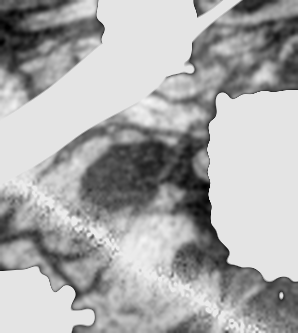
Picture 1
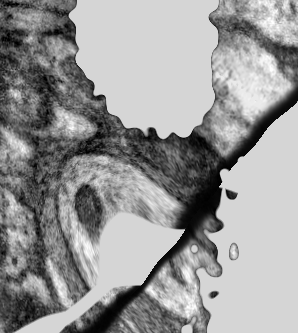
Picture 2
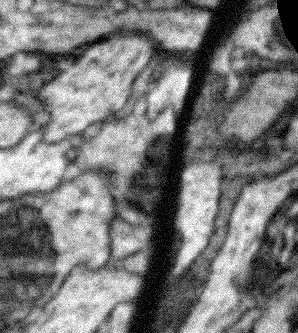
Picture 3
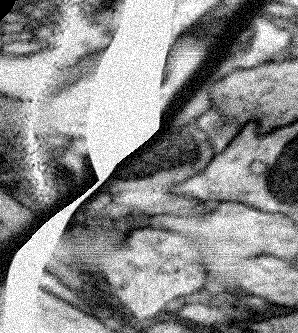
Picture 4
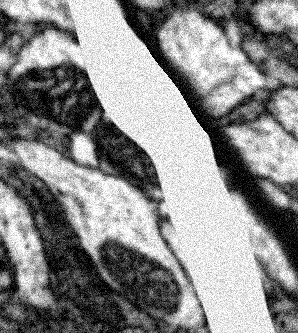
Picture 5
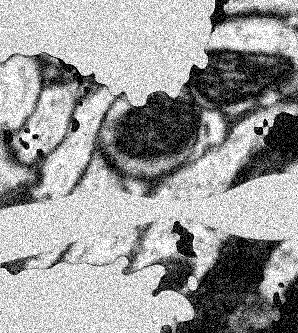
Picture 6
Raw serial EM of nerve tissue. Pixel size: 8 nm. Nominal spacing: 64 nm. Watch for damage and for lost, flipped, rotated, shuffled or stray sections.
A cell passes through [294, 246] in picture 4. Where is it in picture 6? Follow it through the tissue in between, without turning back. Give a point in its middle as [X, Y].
[50, 124]

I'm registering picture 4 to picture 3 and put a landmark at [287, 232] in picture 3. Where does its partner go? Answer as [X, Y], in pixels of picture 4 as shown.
[47, 27]

